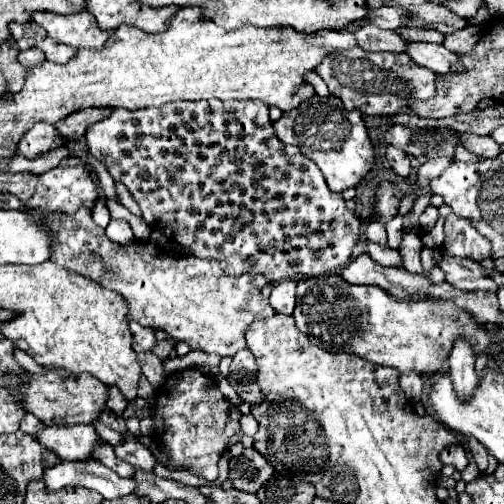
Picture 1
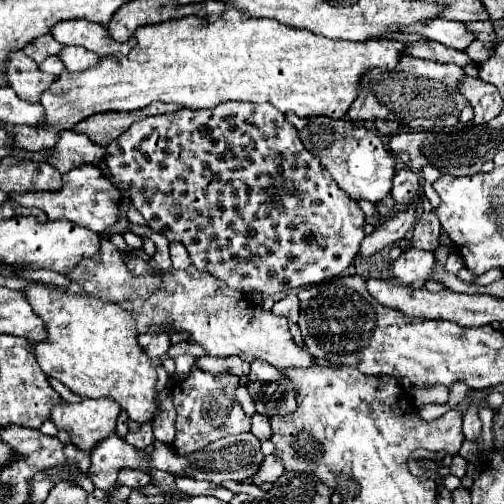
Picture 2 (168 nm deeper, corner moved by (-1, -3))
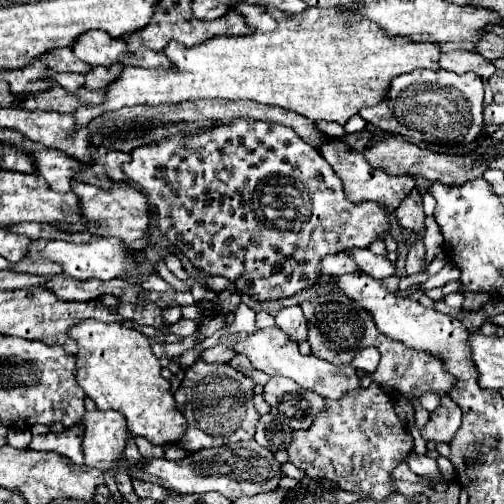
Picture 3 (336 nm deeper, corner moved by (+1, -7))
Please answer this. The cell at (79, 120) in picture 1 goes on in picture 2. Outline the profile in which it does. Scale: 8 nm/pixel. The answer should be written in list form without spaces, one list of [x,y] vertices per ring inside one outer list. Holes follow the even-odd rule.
[[[150,104],[142,110],[132,110],[132,112],[102,112],[102,114],[94,114],[82,122],[78,122],[74,126],[74,132],[86,134],[94,144],[106,146],[110,144],[110,140],[116,140],[132,122],[142,120],[144,116],[152,116],[152,114],[168,114],[178,110],[178,104]]]

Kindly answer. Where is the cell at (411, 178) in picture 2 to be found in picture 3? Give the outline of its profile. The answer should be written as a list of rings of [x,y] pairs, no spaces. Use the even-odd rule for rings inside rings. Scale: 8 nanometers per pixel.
[[[414,188],[414,190],[406,196],[406,200],[400,204],[400,208],[396,210],[396,216],[398,216],[400,224],[402,224],[406,230],[410,230],[410,232],[414,232],[414,234],[418,234],[418,236],[424,234],[422,196],[420,196],[420,192],[418,192],[416,188]]]

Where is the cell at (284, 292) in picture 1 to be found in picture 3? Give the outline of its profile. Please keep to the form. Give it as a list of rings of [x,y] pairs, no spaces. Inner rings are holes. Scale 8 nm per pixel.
[[[290,306],[290,308],[284,308],[276,314],[276,324],[278,328],[294,342],[304,342],[306,336],[308,336],[308,328],[306,328],[306,320],[304,320],[304,314],[300,310],[300,306]]]

